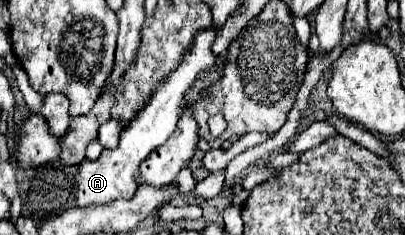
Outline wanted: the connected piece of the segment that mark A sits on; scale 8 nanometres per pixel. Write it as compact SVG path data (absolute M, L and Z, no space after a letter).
M215 28L201 30L195 36L193 48L185 54L183 62L177 66L173 74L165 78L165 82L159 84L157 92L149 100L149 104L139 112L139 116L121 132L119 146L115 150L103 150L97 160L83 160L79 166L79 172L75 176L75 206L87 208L91 204L109 204L113 200L129 200L135 196L137 190L137 168L141 162L149 156L151 150L165 144L165 140L173 134L177 126L177 118L181 114L181 104L185 98L185 92L195 84L199 78L199 72L211 70L215 66L215 56L211 52L211 44L215 40Z

